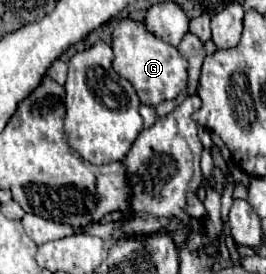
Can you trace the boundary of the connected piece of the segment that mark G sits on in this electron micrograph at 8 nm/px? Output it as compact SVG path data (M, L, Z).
M129 17L115 21L111 39L111 47L115 53L115 73L119 73L133 85L141 103L157 107L163 101L175 99L187 87L187 59L177 51L177 47L151 33L143 21L133 21Z

